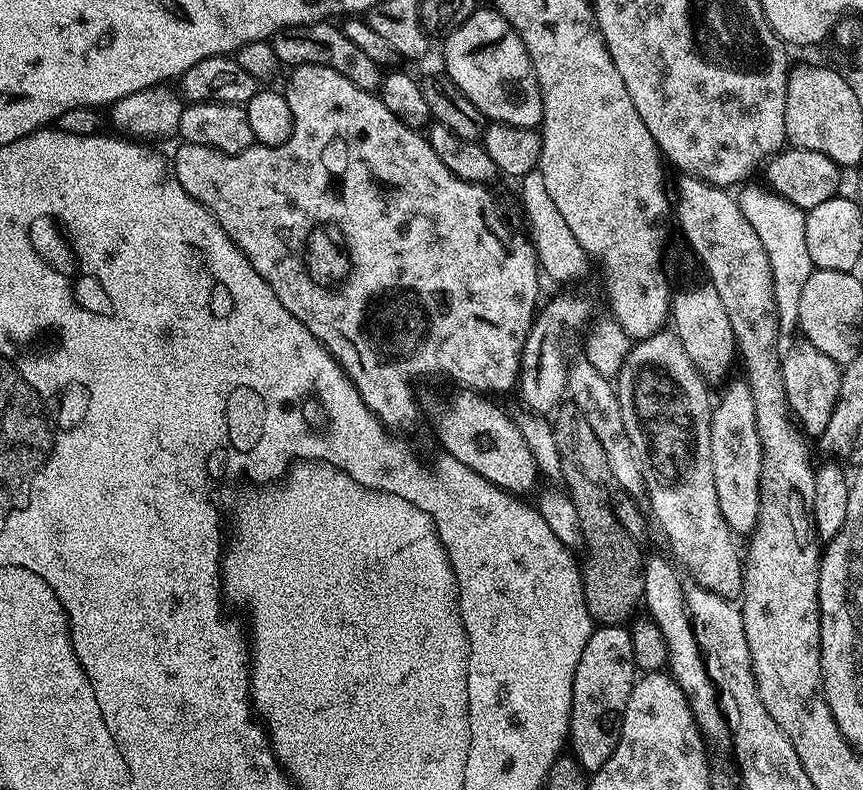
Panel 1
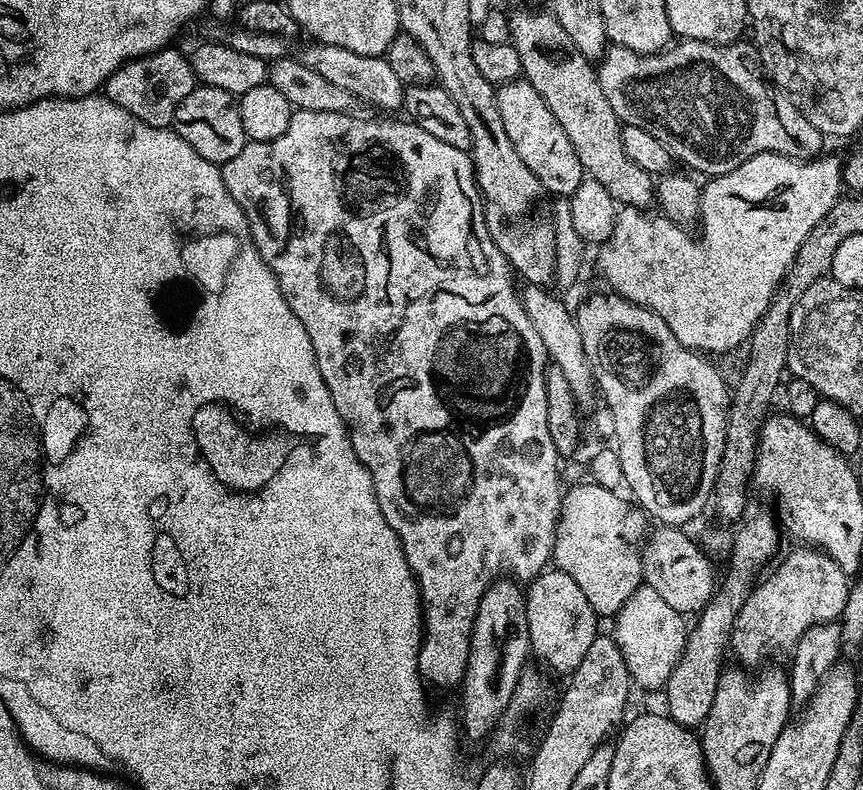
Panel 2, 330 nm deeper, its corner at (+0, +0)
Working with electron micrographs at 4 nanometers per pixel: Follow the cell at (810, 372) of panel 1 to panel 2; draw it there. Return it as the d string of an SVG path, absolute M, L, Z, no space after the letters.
M760 512L753 520L745 519L739 525L740 529L735 529L733 550L726 561L728 573L725 576L723 573L709 604L695 617L696 625L693 623L689 627L688 642L684 647L684 653L680 655L680 661L674 666L667 684L662 689L664 700L668 703L666 715L674 722L681 724L683 728L699 729L710 714L710 706L714 706L714 690L718 690L722 671L720 663L724 660L724 652L726 656L732 627L738 618L738 610L742 610L746 598L752 593L761 575L759 574L760 567L775 554L776 547L780 544L781 529L777 521L771 515L769 516Z

